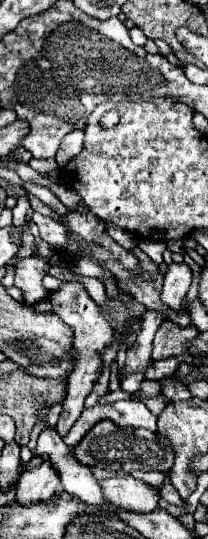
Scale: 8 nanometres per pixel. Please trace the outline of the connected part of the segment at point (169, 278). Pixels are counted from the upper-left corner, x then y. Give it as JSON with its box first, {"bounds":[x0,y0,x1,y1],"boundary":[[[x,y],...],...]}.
{"bounds":[161,263,191,313],"boundary":[[[171,263],[169,265],[169,271],[165,275],[165,283],[163,283],[163,291],[161,291],[161,301],[175,313],[179,313],[181,305],[183,305],[183,299],[187,295],[191,287],[191,269],[181,263]]]}

